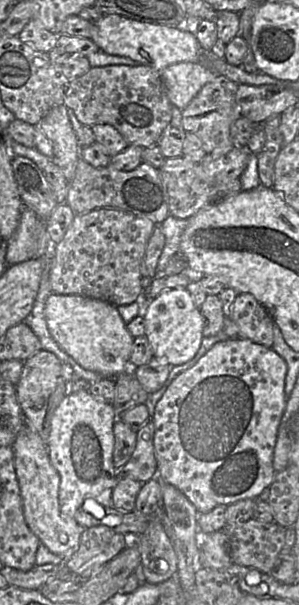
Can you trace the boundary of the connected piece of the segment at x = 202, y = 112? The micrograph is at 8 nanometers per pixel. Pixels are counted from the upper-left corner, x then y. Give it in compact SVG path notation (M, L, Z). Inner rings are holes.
M218 75L205 84L194 99L182 110L182 128L196 134L203 141L204 149L209 153L228 153L236 145L231 138L232 123L241 115L236 103L238 84L224 75Z

